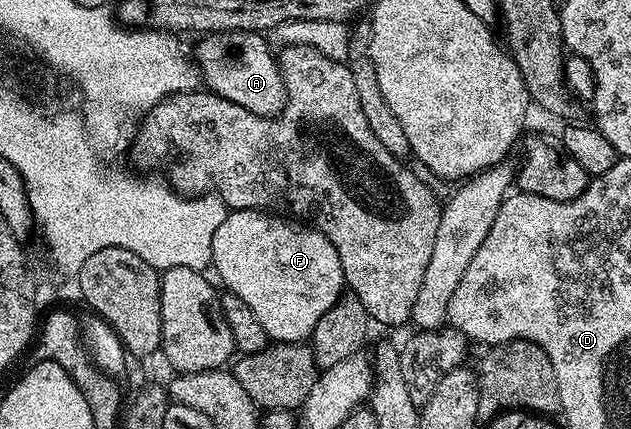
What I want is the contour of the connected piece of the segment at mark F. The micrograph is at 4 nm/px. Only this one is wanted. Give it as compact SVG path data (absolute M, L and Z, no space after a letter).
M231 210L227 213L224 221L220 221L220 229L216 229L216 237L212 237L212 271L218 274L217 282L222 282L229 294L244 301L244 305L256 313L256 321L264 325L264 333L276 343L309 340L316 321L336 305L346 287L340 257L324 233L298 221L287 221L281 214L265 211Z

